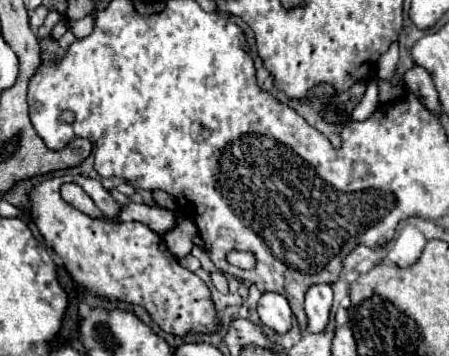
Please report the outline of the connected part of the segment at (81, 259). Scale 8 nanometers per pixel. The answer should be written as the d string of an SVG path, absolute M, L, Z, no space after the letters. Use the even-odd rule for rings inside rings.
M54 176L30 190L32 220L44 242L62 258L68 274L100 298L142 304L164 332L184 336L188 330L210 332L216 324L216 310L208 286L190 270L184 270L178 258L164 248L164 240L140 222L116 222L120 210L108 190L98 180L84 176ZM74 182L86 190L106 218L90 218L60 196L60 186Z

